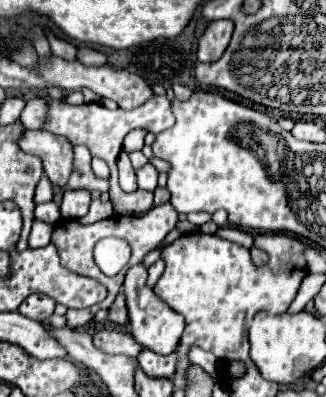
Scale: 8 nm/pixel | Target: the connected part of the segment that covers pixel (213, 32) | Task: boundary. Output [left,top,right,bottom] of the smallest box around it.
[197,20,233,62]

